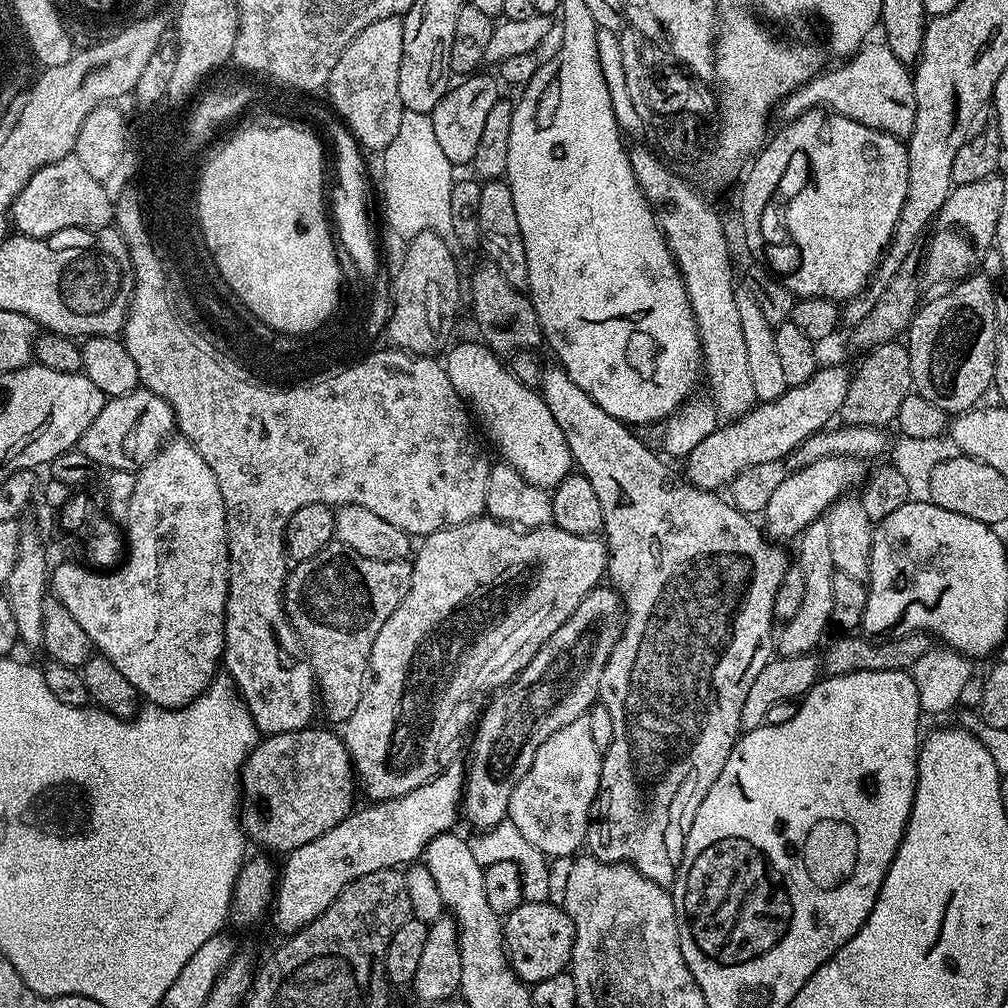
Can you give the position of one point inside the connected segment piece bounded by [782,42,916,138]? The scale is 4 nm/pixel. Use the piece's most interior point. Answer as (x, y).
(873, 88)

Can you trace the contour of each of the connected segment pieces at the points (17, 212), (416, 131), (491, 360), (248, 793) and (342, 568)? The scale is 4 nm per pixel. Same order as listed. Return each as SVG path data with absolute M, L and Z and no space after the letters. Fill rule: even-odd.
M74 154L50 166L42 166L12 203L11 227L21 236L45 238L67 228L95 230L109 227L114 220L114 200L108 197L104 188L107 187L98 178L93 178Z
M405 109L398 137L384 149L381 159L384 212L389 226L406 240L425 231L451 235L450 201L456 175L453 164L435 137L431 115Z
M468 340L465 344L453 343L443 361L450 383L461 400L474 413L475 419L484 423L488 436L500 447L503 463L509 464L526 482L551 490L573 471L572 455L566 438L554 422L544 397L534 388L522 386L518 378L502 365L487 344Z
M309 726L297 732L283 732L277 736L265 735L241 768L242 813L241 828L247 839L264 846L269 853L287 854L314 842L326 830L334 830L338 822L352 815L358 796L358 777L343 739L324 728Z
M339 542L328 544L314 558L301 560L284 584L284 608L312 662L322 708L337 722L354 714L370 676L374 638L398 610L410 590L412 566L408 560L374 562Z

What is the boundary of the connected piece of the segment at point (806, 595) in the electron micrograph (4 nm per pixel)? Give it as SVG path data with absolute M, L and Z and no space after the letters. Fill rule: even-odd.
M821 518L810 522L800 532L800 560L798 566L806 574L806 587L803 592L802 606L798 606L798 614L794 618L783 621L781 630L774 640L774 648L781 656L807 656L821 647L820 639L824 631L830 628L832 611L834 610L834 558L830 554L830 526L827 519Z

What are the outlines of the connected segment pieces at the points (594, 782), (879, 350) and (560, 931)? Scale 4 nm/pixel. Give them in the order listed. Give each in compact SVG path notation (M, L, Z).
M587 715L579 716L570 726L562 726L558 734L550 734L550 738L538 746L530 770L522 782L514 786L514 794L510 794L507 819L518 826L530 846L538 846L544 857L575 857L585 847L592 804L600 789L603 761Z
M888 341L871 349L857 372L849 379L846 398L838 413L843 425L847 426L874 426L879 428L891 425L897 416L902 401L912 392L912 374L910 372L910 358L907 347L899 341Z
M525 902L503 917L502 923L508 963L512 965L517 978L525 984L534 986L546 978L554 978L554 974L565 971L571 965L576 931L574 922L561 905Z

